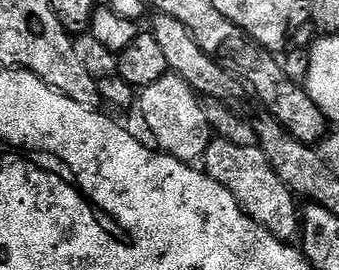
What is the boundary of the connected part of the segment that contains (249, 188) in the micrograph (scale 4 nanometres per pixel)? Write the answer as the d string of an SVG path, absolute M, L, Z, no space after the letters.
M219 137L213 138L204 154L202 167L214 181L218 181L223 187L230 189L230 193L238 201L238 205L255 223L262 225L270 233L274 233L274 237L279 239L292 241L295 240L295 235L297 238L298 232L302 227L302 219L298 214L298 207L296 211L297 196L293 195L291 189L284 184L282 177L278 177L278 173L274 173L266 153L262 153L262 149L258 145L255 147L234 145L234 141L226 141Z

